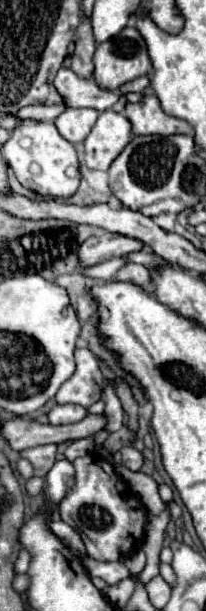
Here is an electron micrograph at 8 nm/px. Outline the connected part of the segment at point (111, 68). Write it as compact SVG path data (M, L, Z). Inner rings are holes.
M126 26L118 36L106 40L94 54L94 82L102 88L118 86L152 72L146 42L134 26Z

